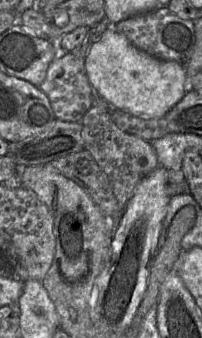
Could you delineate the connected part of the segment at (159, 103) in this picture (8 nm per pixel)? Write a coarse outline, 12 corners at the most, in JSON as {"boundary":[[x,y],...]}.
{"boundary":[[110,25],[89,49],[96,95],[143,119],[185,95],[184,65]]}

